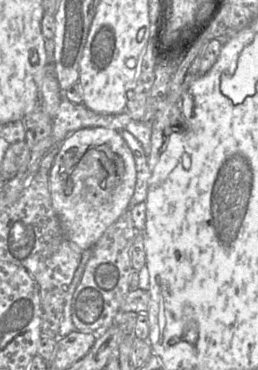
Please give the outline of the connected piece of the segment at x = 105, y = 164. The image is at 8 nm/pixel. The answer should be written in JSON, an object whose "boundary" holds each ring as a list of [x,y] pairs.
{"boundary":[[[84,128],[67,136],[49,171],[52,206],[67,238],[82,251],[92,249],[119,216],[129,210],[135,183],[135,161],[117,131]]]}

